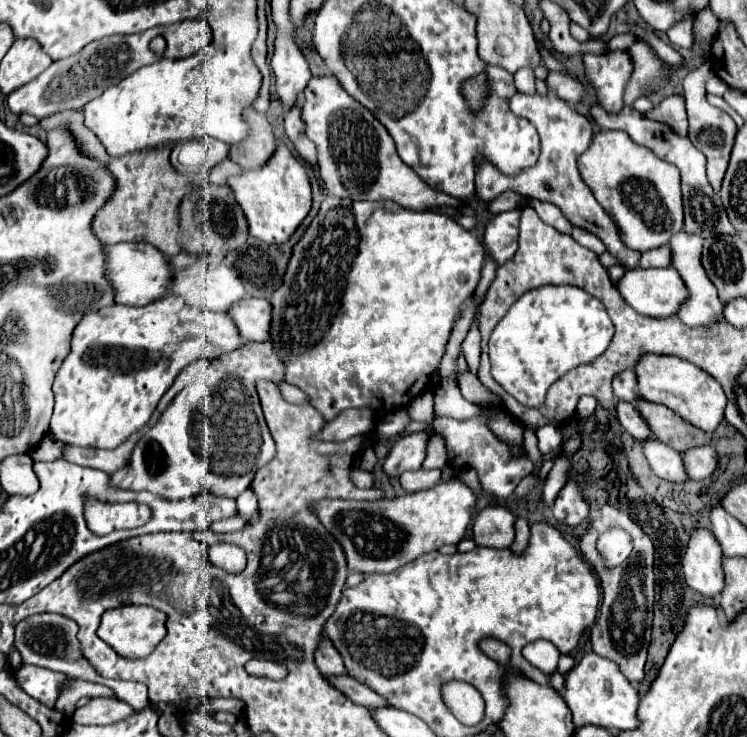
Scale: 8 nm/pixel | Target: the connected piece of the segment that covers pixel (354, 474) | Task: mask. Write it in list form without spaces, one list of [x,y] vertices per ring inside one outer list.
[[[350,468],[350,480],[358,486],[358,488],[372,488],[374,478],[370,472],[364,472],[360,468]]]

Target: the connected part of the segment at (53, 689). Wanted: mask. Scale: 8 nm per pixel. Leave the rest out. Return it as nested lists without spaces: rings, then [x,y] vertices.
[[[22,664],[16,672],[14,672],[14,680],[20,684],[20,688],[36,698],[38,702],[42,702],[44,706],[52,708],[56,698],[58,698],[58,686],[62,682],[66,682],[68,678],[60,672],[52,672],[48,668],[40,668],[40,666],[32,666],[32,664]]]

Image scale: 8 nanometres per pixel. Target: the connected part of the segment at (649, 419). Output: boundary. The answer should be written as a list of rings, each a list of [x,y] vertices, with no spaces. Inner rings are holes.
[[[638,396],[636,410],[650,426],[654,438],[668,444],[676,452],[686,452],[688,448],[710,442],[710,436],[706,432],[698,430],[696,426],[692,426],[690,422],[686,422],[684,418],[680,418],[676,412],[672,412],[662,404],[652,404],[642,396]]]

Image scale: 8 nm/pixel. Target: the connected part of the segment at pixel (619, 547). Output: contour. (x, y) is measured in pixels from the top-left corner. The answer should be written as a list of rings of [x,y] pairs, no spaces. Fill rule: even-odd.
[[[610,528],[598,538],[598,552],[608,568],[616,568],[632,552],[632,538],[622,528]]]

